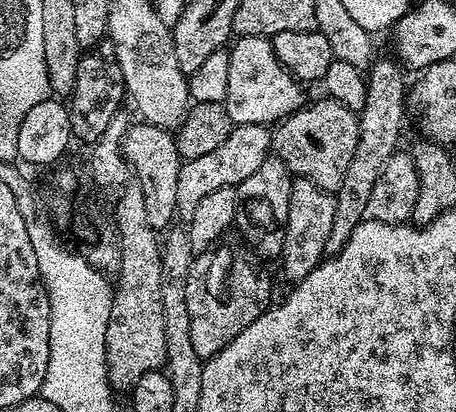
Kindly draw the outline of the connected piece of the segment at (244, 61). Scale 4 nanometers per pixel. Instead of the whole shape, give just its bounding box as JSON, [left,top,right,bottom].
[223,36,302,126]

